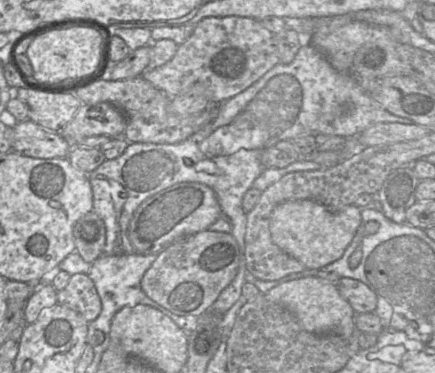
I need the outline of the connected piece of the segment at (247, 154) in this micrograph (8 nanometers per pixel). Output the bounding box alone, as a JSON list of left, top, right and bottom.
[88,43,414,314]

